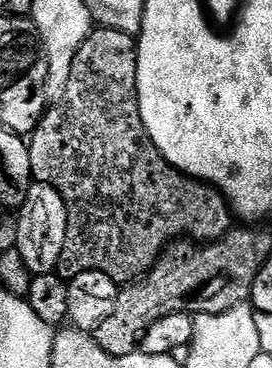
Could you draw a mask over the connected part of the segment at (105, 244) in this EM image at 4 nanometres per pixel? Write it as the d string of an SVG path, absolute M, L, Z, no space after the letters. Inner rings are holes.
M94 28L93 32L89 34L89 38L83 43L83 47L79 47L79 51L75 55L75 63L71 63L71 75L60 90L59 96L61 98L54 105L52 102L46 108L44 117L37 124L37 129L28 142L31 171L34 178L40 184L55 187L55 191L59 191L59 195L64 199L67 207L67 239L63 243L63 255L55 270L57 276L72 279L87 271L99 271L106 273L115 282L132 283L138 277L144 277L157 264L158 259L170 243L178 239L192 239L197 243L218 241L220 237L227 235L229 230L234 228L234 214L231 212L229 202L221 194L221 190L189 176L182 169L177 169L158 151L155 143L149 137L149 132L145 129L141 118L139 99L137 98L137 43L134 34L114 29Z

